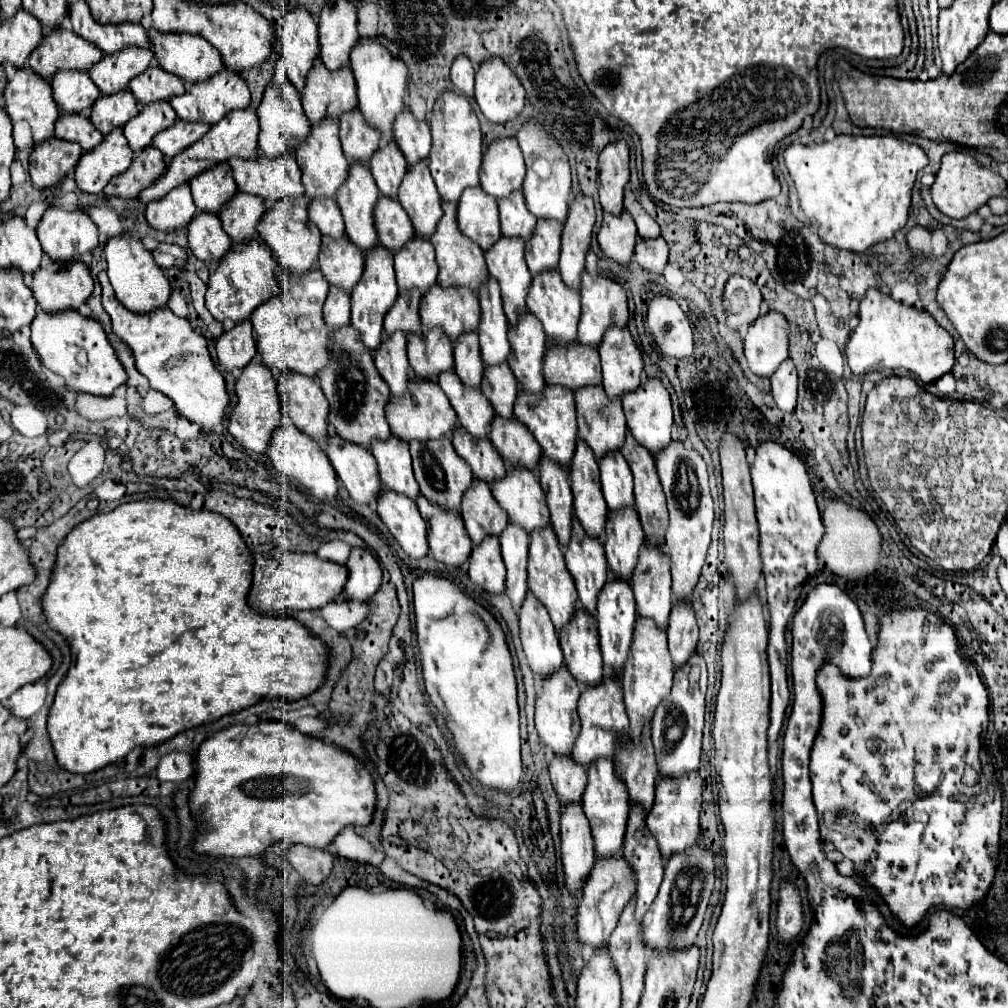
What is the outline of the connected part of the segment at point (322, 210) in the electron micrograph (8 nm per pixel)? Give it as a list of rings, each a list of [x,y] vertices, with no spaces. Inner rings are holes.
[[[326,198],[310,200],[308,218],[314,226],[318,226],[318,230],[324,236],[330,236],[334,240],[344,238],[344,220],[336,200],[326,200]]]

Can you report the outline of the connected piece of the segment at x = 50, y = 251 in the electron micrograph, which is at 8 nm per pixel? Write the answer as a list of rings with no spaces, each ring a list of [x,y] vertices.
[[[48,206],[36,234],[42,250],[58,264],[80,260],[86,252],[92,252],[98,246],[96,224],[82,210],[66,212],[62,208]]]

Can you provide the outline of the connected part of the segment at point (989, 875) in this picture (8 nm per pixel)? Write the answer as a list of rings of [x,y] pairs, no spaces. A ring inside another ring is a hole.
[[[908,608],[908,610],[904,610],[904,612],[892,612],[892,614],[886,614],[886,616],[882,616],[882,618],[880,618],[880,638],[878,638],[878,640],[880,640],[880,648],[878,648],[878,650],[876,650],[876,654],[874,654],[874,660],[872,660],[872,674],[870,674],[870,676],[868,676],[868,678],[862,678],[862,680],[848,680],[848,678],[844,678],[844,676],[842,676],[842,674],[840,674],[840,670],[838,670],[838,668],[836,668],[836,666],[834,666],[834,664],[826,664],[826,666],[824,666],[824,668],[822,668],[822,670],[820,670],[820,672],[818,672],[818,690],[820,690],[820,694],[822,694],[822,698],[824,698],[824,712],[822,712],[822,728],[820,728],[820,732],[818,732],[818,736],[816,736],[816,742],[814,742],[814,746],[812,746],[812,749],[811,749],[811,753],[810,753],[810,764],[809,764],[809,771],[810,771],[810,780],[811,780],[811,783],[812,783],[812,798],[813,798],[813,802],[814,802],[814,805],[815,805],[815,807],[816,807],[816,810],[817,810],[817,813],[818,813],[818,817],[819,817],[819,825],[820,825],[820,834],[822,834],[822,840],[824,840],[824,842],[828,842],[828,840],[832,840],[832,842],[834,842],[834,846],[836,846],[836,850],[840,850],[840,852],[842,852],[842,854],[844,854],[844,856],[848,856],[848,858],[850,858],[850,860],[852,860],[852,862],[854,862],[854,869],[855,869],[855,871],[856,871],[856,872],[862,872],[862,874],[864,874],[864,876],[866,876],[866,880],[868,880],[868,884],[872,884],[872,886],[874,886],[874,888],[878,888],[878,892],[880,892],[880,894],[882,894],[882,898],[884,898],[884,900],[886,900],[886,902],[888,902],[888,906],[890,906],[890,910],[892,910],[892,912],[894,912],[894,916],[896,916],[896,918],[898,918],[898,920],[900,920],[900,922],[902,922],[902,924],[906,924],[906,926],[914,926],[914,924],[918,924],[918,922],[920,922],[920,920],[922,920],[922,918],[924,918],[924,914],[926,914],[926,910],[928,910],[928,908],[932,908],[932,906],[936,906],[936,904],[946,904],[946,906],[956,906],[956,908],[966,908],[966,906],[970,906],[970,904],[974,904],[974,902],[978,902],[978,900],[982,900],[982,898],[984,898],[984,894],[986,894],[986,892],[988,892],[988,888],[990,888],[990,884],[992,884],[992,878],[994,878],[994,870],[996,870],[996,856],[998,856],[998,846],[1000,846],[1000,836],[998,836],[998,834],[1000,834],[1000,814],[1002,814],[1002,798],[1000,798],[1000,786],[996,786],[996,776],[994,776],[994,766],[992,766],[992,762],[990,762],[990,756],[988,756],[988,754],[986,754],[986,748],[984,748],[984,736],[986,736],[986,728],[988,728],[988,692],[986,692],[986,688],[984,688],[984,686],[982,686],[982,682],[980,682],[980,676],[978,676],[978,672],[976,672],[976,668],[974,668],[974,666],[972,666],[972,664],[970,664],[970,662],[966,662],[966,660],[964,660],[964,658],[962,658],[962,654],[960,654],[960,646],[958,646],[958,640],[956,640],[956,636],[954,636],[954,630],[952,630],[952,628],[950,628],[950,626],[948,626],[948,624],[946,624],[946,622],[944,622],[944,620],[942,620],[942,618],[938,618],[938,616],[934,616],[934,614],[930,614],[930,612],[926,612],[926,610],[922,610],[922,608],[914,608],[914,610],[912,610],[912,608]],[[970,754],[972,754],[972,760],[976,760],[976,770],[978,770],[978,774],[980,774],[980,782],[978,782],[978,784],[976,784],[976,786],[964,786],[964,784],[962,784],[962,774],[964,774],[964,768],[966,768],[966,766],[968,766],[968,762],[970,762]]]

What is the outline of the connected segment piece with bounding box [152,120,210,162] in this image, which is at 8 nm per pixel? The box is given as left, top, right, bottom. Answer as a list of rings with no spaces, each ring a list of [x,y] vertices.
[[[176,120],[176,124],[164,132],[158,132],[154,136],[152,146],[158,148],[164,154],[164,160],[170,162],[178,152],[190,148],[190,144],[198,142],[206,132],[210,130],[208,124],[198,124],[198,122],[184,122]]]

